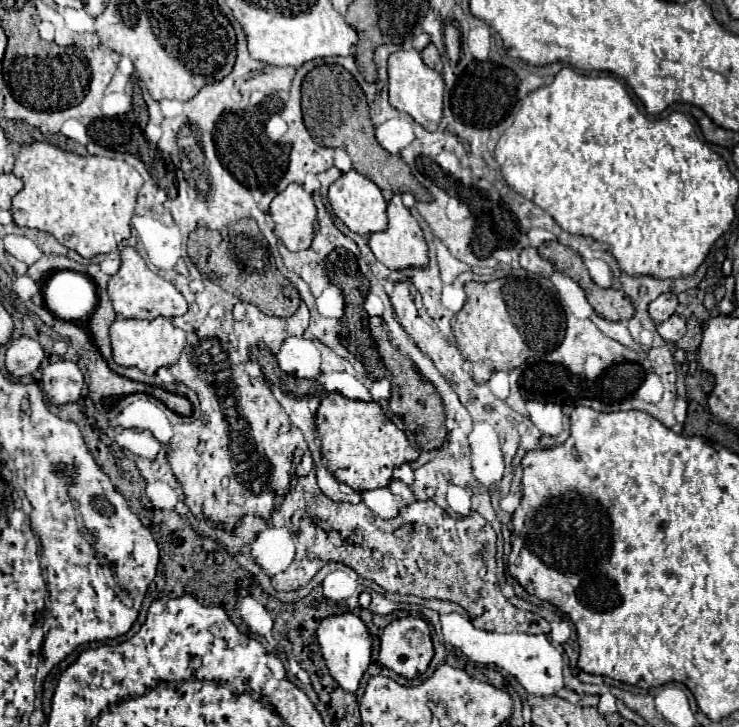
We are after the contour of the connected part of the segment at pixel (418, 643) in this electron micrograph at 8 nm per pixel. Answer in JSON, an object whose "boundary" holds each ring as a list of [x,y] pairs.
{"boundary":[[[418,616],[400,618],[400,620],[390,622],[384,628],[384,634],[380,640],[380,656],[378,656],[384,668],[390,668],[398,676],[404,676],[404,678],[416,678],[418,674],[426,672],[432,656],[434,656],[434,646],[430,640],[430,628],[422,618]]]}

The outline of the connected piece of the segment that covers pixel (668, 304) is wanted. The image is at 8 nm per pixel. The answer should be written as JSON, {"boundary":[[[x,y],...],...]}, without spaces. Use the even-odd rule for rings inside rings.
{"boundary":[[[668,292],[668,294],[658,296],[654,302],[650,302],[650,304],[648,304],[648,312],[650,312],[652,322],[654,322],[656,326],[660,326],[664,320],[668,320],[668,318],[674,314],[676,306],[678,306],[676,294]]]}

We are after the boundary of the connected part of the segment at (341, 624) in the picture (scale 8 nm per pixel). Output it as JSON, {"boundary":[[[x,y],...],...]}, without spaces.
{"boundary":[[[340,614],[340,616],[330,616],[320,622],[318,626],[318,644],[322,648],[322,656],[326,660],[326,666],[332,674],[332,678],[346,690],[346,692],[356,692],[358,684],[368,670],[372,662],[372,636],[364,622],[356,614]]]}

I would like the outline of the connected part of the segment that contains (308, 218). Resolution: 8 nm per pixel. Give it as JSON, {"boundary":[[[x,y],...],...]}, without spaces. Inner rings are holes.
{"boundary":[[[288,184],[270,202],[274,234],[288,250],[304,250],[310,246],[316,224],[316,206],[312,194],[300,184]]]}

